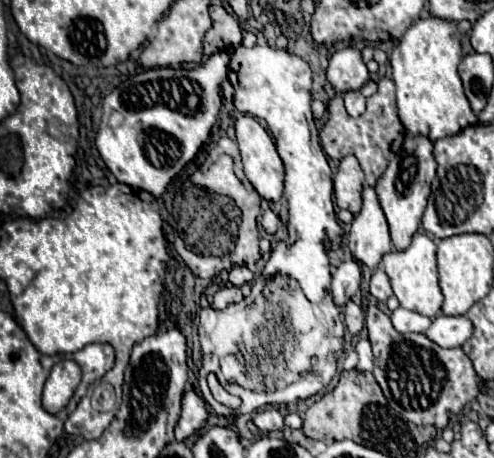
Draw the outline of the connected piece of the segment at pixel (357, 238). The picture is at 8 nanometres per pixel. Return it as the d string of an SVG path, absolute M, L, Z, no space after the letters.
M366 187L362 199L362 211L354 217L348 233L348 249L358 263L376 269L382 261L382 255L392 251L392 243L376 191L372 187Z

